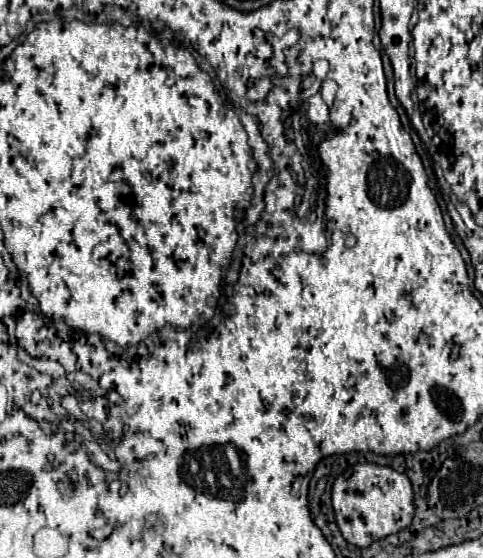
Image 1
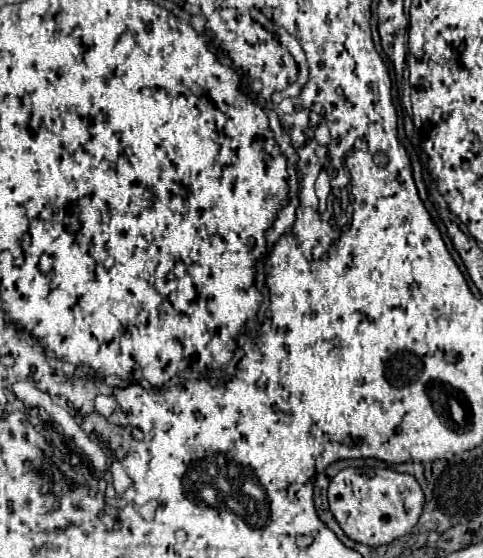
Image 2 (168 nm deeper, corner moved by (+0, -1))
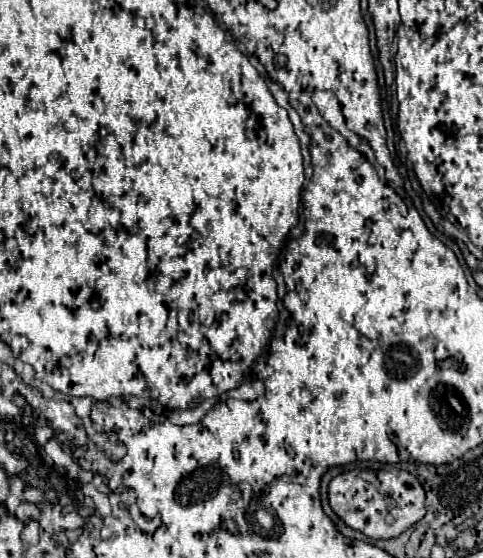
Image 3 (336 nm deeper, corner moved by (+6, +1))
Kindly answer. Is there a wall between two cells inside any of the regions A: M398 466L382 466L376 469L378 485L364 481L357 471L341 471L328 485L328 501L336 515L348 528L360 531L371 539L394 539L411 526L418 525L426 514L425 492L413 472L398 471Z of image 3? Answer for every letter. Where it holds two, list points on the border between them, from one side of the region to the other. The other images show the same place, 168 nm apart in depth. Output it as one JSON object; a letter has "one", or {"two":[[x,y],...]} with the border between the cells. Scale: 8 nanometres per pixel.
{"A":"one"}

